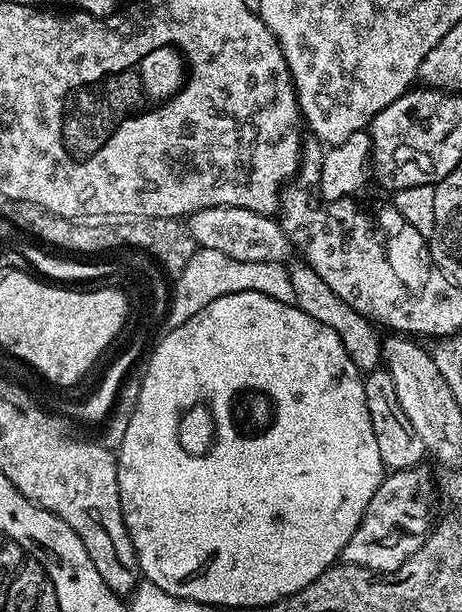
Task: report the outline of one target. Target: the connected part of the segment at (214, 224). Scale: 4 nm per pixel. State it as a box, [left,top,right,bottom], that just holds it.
[187,206,291,263]

